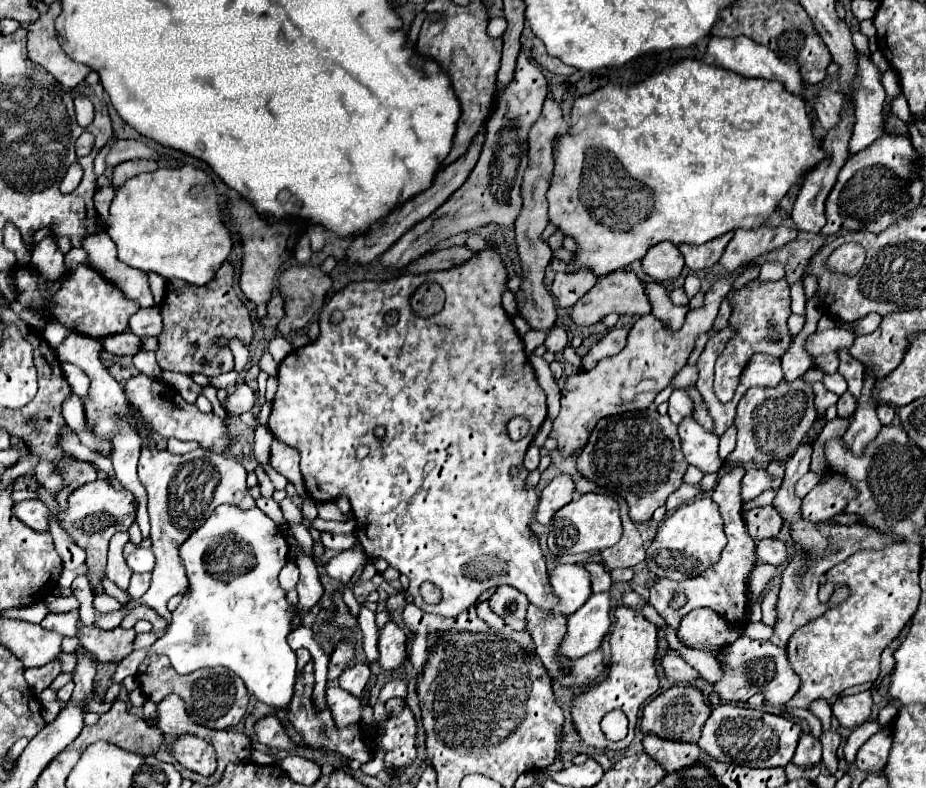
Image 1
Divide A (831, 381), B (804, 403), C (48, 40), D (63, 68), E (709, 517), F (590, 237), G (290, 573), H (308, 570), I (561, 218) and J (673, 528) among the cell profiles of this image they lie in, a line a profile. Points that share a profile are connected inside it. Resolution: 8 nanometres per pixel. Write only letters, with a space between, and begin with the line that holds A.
A
B
C D
E J
F I
G
H

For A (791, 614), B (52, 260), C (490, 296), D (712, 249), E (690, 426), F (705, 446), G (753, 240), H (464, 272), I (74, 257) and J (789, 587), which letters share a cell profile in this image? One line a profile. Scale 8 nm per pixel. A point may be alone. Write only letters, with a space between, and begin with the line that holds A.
A J
B
C H
D
E F
G
I

